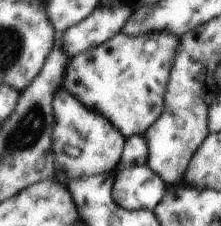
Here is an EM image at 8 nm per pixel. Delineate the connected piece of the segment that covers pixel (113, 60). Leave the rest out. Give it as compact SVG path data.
M119 32L93 50L71 57L63 89L88 109L106 117L125 138L142 135L162 112L167 77L177 47L178 37L167 33L128 37Z

